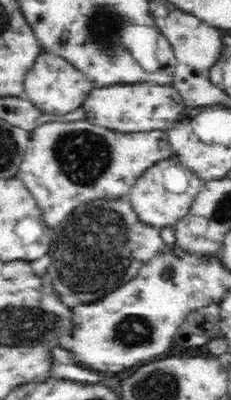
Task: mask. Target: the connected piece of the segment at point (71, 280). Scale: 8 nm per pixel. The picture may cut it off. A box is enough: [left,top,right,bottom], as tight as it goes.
[48,196,166,304]

